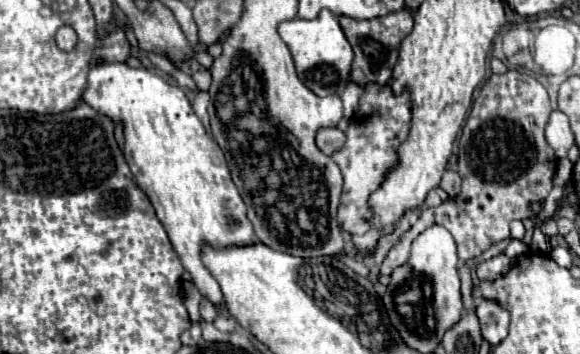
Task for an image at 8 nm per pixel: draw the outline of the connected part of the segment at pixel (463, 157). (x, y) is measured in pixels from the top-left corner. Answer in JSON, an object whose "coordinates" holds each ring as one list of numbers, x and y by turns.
{"coordinates":[[520,71,492,75,480,89,458,141,458,173,462,177,460,195,454,197,454,201,424,211,386,253,380,273,390,275,392,269,406,263,412,239,432,223,448,227,456,239,460,259,468,261,508,239,508,223,512,219,530,219,532,203,542,203,548,197,552,175,558,165,558,157,544,139,544,127,550,113,548,93,536,77]]}

